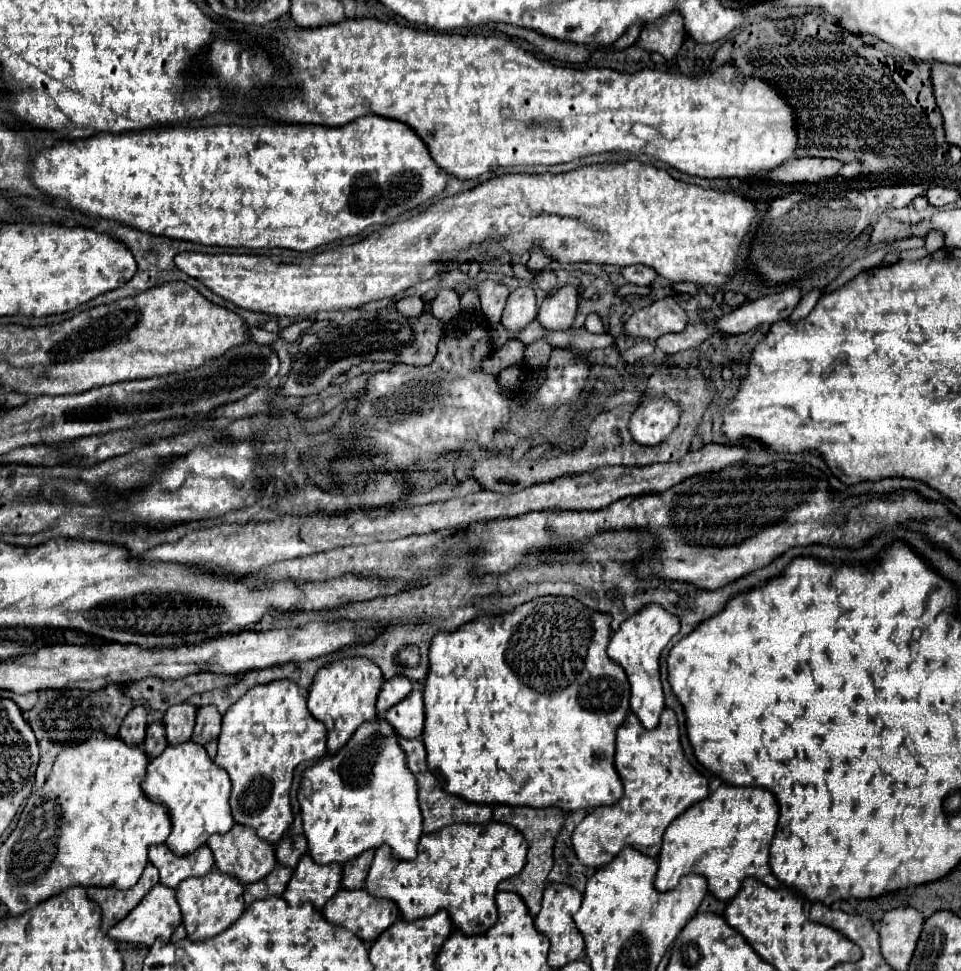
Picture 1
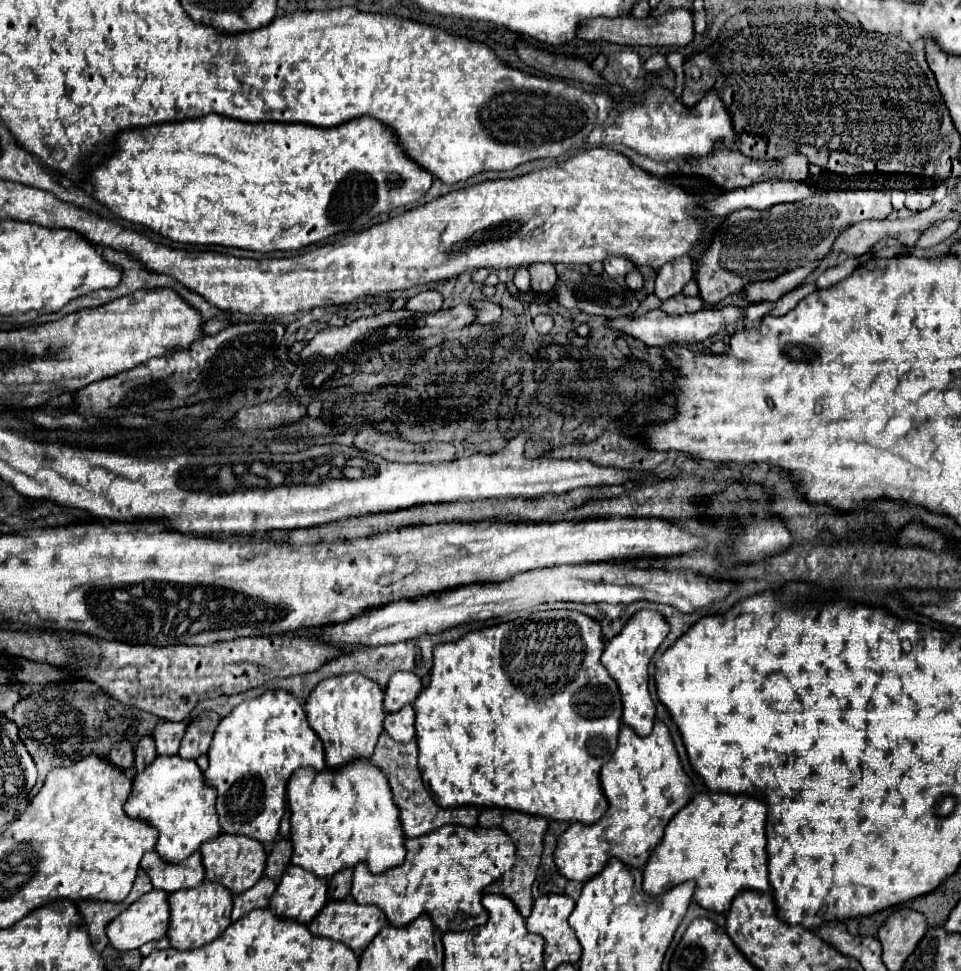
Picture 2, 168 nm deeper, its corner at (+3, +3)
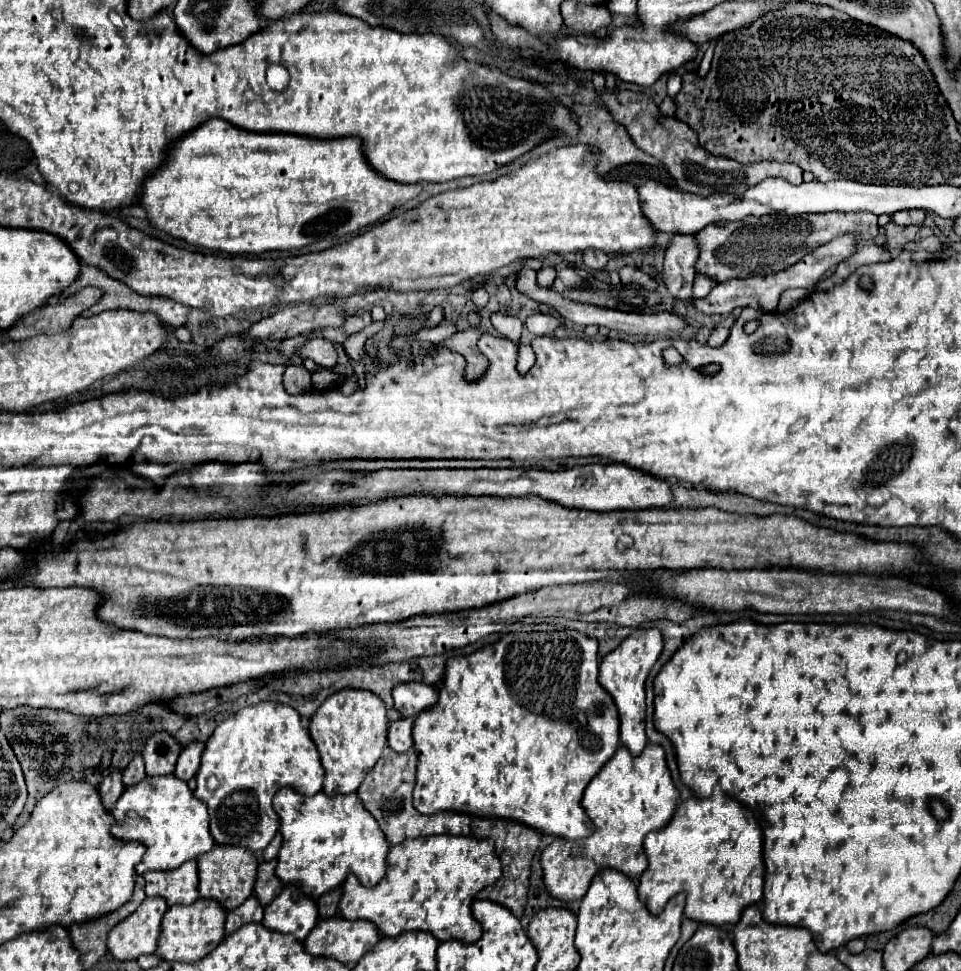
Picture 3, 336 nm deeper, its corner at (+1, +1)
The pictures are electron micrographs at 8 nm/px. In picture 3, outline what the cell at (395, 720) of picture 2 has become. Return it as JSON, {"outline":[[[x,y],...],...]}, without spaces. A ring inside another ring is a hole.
{"outline":[[[401,718],[389,726],[389,736],[387,744],[391,750],[403,754],[409,748],[413,748],[413,738],[411,738],[411,728],[413,728],[413,718]]]}

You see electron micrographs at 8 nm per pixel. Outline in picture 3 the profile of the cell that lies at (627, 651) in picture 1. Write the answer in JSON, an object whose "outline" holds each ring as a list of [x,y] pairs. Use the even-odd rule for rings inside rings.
{"outline":[[[635,630],[629,638],[625,638],[619,648],[609,652],[599,664],[599,684],[613,696],[615,706],[619,708],[619,732],[621,744],[631,754],[641,754],[647,736],[645,736],[645,680],[657,662],[663,650],[663,636],[661,630]]]}

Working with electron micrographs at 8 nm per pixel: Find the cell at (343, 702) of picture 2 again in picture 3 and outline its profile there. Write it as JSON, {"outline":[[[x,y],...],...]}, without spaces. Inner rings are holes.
{"outline":[[[339,690],[317,708],[309,722],[309,734],[321,754],[321,764],[325,768],[323,792],[327,796],[351,794],[359,788],[387,744],[387,728],[385,704],[367,690]]]}

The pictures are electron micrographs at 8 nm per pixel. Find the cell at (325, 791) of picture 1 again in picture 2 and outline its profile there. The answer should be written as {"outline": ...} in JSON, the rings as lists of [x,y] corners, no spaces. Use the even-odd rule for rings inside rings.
{"outline":[[[355,758],[345,766],[339,766],[337,772],[325,768],[321,772],[313,768],[301,768],[291,774],[287,782],[287,802],[291,808],[291,842],[293,858],[291,864],[297,864],[315,876],[327,878],[337,874],[343,868],[367,862],[369,870],[379,874],[393,866],[403,864],[405,860],[405,832],[399,820],[399,808],[393,800],[393,790],[385,772],[371,762],[371,758]]]}

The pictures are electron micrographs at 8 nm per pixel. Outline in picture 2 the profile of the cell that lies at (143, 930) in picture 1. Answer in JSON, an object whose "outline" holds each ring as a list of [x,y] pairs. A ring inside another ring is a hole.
{"outline":[[[151,890],[107,926],[107,938],[117,950],[135,950],[145,942],[163,938],[169,928],[169,918],[167,894]]]}

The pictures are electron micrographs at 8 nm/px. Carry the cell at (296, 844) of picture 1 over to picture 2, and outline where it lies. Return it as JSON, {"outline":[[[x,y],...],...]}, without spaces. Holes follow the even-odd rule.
{"outline":[[[287,838],[275,842],[275,846],[273,846],[273,850],[271,850],[269,858],[267,858],[265,876],[269,876],[271,880],[279,882],[283,872],[285,872],[285,868],[289,866],[289,856],[293,856],[291,852],[293,852],[293,844],[289,844]]]}

